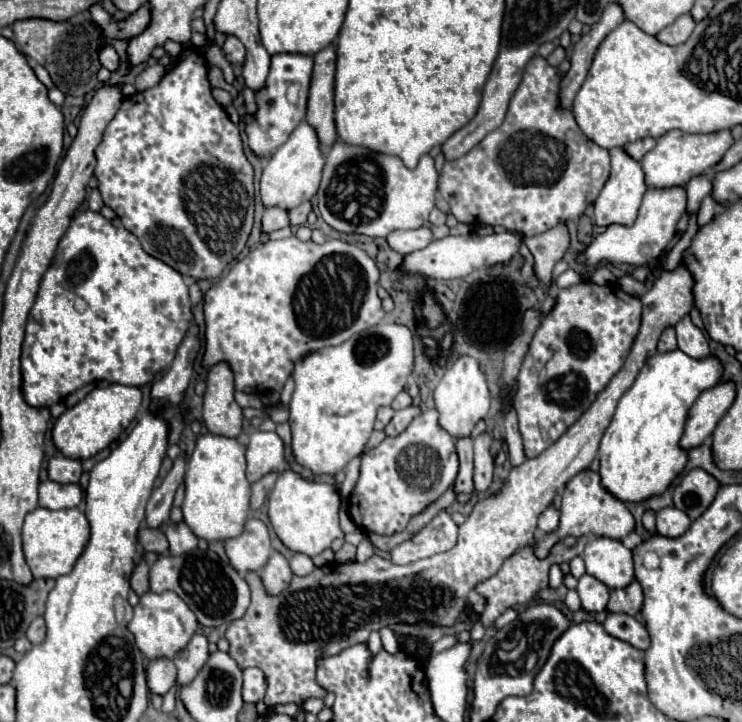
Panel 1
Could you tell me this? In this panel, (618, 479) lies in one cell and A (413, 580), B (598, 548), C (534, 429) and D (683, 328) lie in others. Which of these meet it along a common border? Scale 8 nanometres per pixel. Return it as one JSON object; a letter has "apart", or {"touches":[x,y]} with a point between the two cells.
{"A":{"touches":[619,400]},"B":"apart","C":"apart","D":{"touches":[691,356]}}

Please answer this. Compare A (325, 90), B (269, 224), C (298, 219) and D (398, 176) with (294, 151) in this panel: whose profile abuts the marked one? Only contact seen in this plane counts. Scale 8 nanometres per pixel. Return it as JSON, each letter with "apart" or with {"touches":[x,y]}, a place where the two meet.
{"A":{"touches":[316,136]},"B":{"touches":[277,207]},"C":{"touches":[299,204]},"D":{"touches":[321,176]}}

